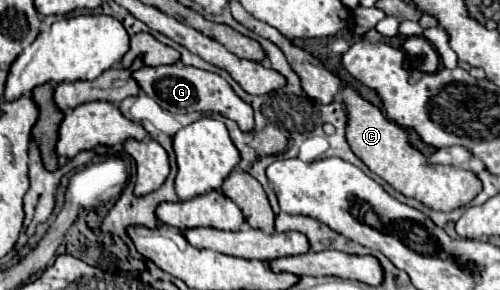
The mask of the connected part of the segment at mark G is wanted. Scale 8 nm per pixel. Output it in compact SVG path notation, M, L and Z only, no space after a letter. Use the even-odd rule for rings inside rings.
M173 63L173 65L159 65L159 67L141 67L139 71L133 73L139 89L161 101L161 107L169 113L193 113L193 111L215 111L221 113L227 119L233 119L243 133L249 133L253 125L253 109L245 101L241 101L231 85L217 73L201 71L195 67L187 67L183 63Z

